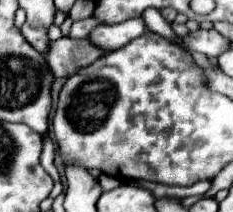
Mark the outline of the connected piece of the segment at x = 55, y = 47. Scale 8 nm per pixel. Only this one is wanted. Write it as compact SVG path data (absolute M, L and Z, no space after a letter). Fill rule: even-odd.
M59 38L49 44L49 50L43 56L55 78L69 78L79 68L95 62L101 54L103 52L99 48L95 48L89 42L89 38L83 38L83 40Z

